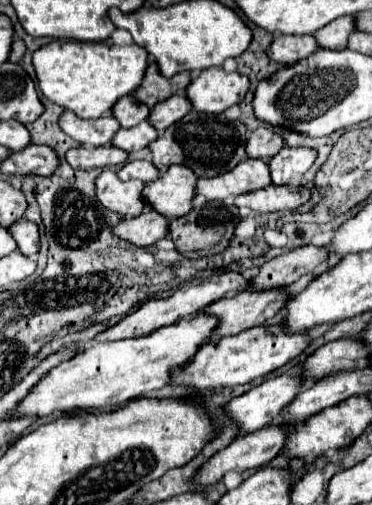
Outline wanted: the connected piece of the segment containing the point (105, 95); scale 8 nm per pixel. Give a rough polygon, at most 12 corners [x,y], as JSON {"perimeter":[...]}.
{"perimeter":[[53,40],[39,90],[99,118],[141,84],[147,50]]}

